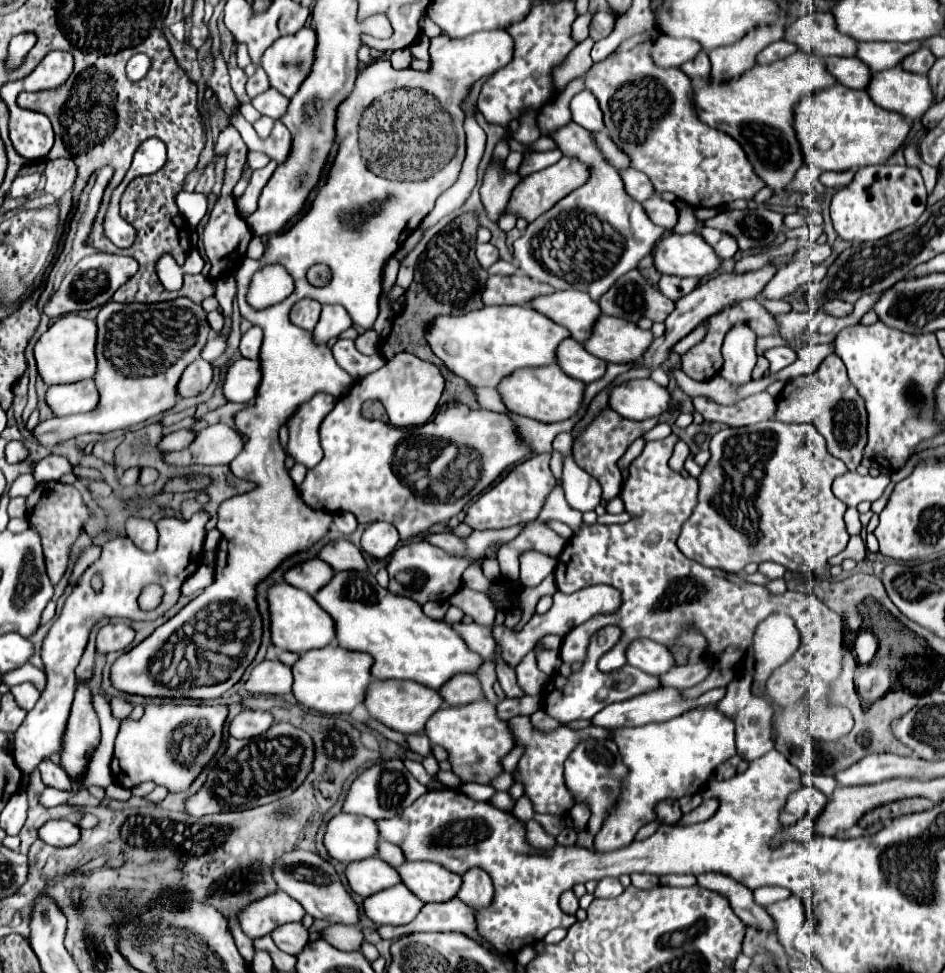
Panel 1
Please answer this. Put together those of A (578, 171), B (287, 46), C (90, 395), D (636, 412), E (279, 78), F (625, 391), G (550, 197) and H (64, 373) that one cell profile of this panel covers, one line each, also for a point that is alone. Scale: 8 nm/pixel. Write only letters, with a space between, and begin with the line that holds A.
A G
B E
C
D F
H

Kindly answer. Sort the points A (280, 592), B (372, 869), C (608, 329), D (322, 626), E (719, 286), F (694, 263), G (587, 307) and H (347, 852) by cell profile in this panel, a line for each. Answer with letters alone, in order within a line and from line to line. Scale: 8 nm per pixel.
A D
B
C
E
F
G
H

